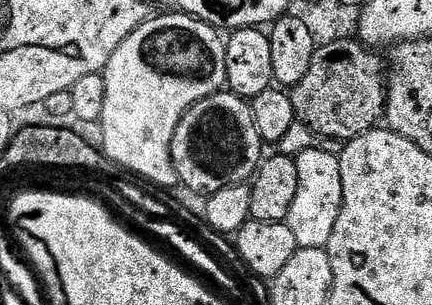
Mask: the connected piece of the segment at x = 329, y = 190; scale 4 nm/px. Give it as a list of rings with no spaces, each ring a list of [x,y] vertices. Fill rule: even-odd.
[[[307,149],[295,157],[297,162],[297,198],[293,198],[286,223],[293,230],[301,248],[326,248],[333,226],[337,226],[337,214],[343,209],[341,194],[341,162],[338,155],[325,150]]]

